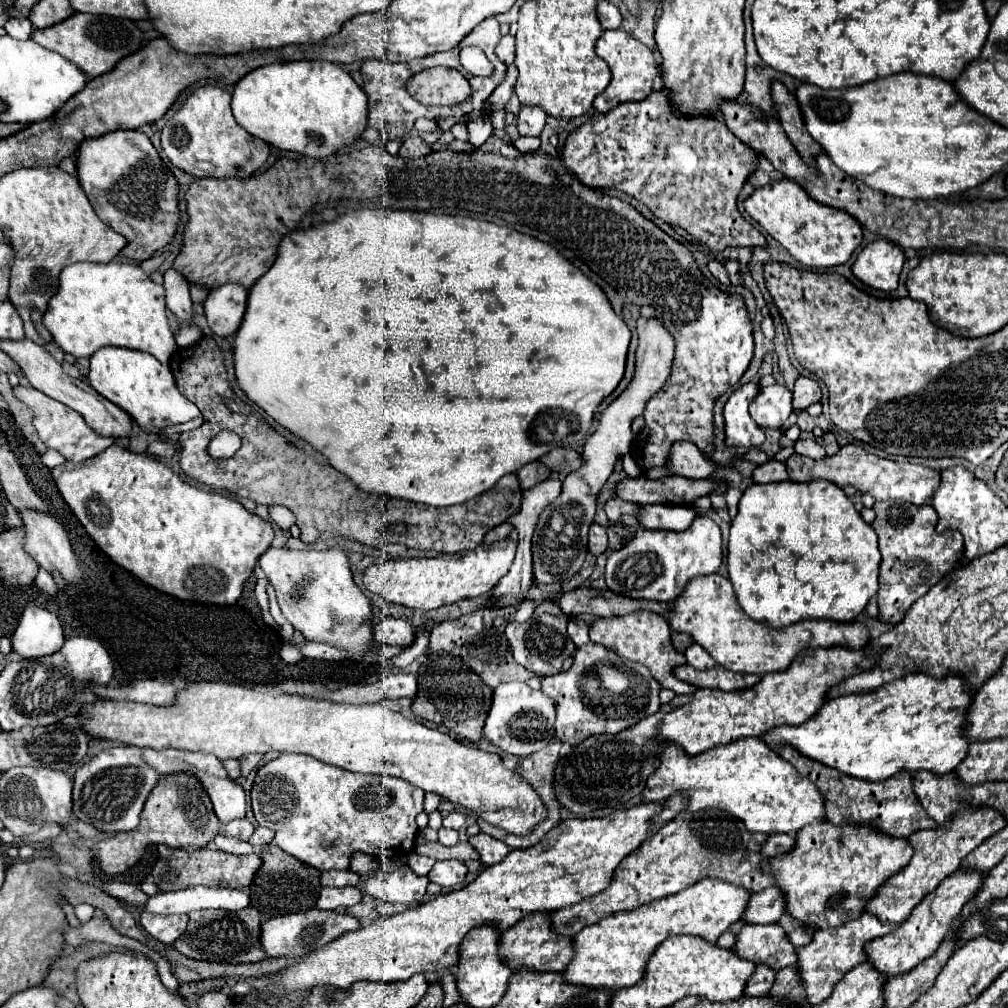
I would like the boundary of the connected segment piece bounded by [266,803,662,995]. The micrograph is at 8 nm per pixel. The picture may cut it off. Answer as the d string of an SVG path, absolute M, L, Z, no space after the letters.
M638 803L638 805L632 805L624 811L620 811L618 815L616 813L608 815L606 819L580 819L580 817L566 819L558 827L548 831L548 835L538 845L528 847L528 849L510 851L502 863L486 867L464 889L456 889L456 891L438 895L420 907L374 921L372 925L362 927L358 931L344 933L342 937L334 939L326 947L302 957L294 965L276 973L270 979L272 983L268 983L266 987L274 995L286 995L292 991L308 993L316 985L334 985L340 989L348 989L354 981L390 983L390 981L408 979L416 973L444 971L444 969L456 965L456 959L460 953L460 943L470 929L484 925L484 923L496 923L500 927L500 931L504 931L534 911L556 911L556 909L580 903L582 899L604 891L612 883L614 869L618 867L618 863L650 837L652 817L658 815L660 811L662 811L662 803Z

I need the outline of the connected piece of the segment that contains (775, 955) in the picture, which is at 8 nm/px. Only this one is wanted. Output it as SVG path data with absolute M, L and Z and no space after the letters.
M778 923L770 925L746 925L738 933L738 943L734 947L736 955L750 959L754 963L766 963L780 971L794 965L796 947L788 941L786 931Z

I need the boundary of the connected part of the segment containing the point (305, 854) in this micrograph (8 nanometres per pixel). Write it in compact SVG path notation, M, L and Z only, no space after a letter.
M282 753L280 757L276 757L274 761L266 763L264 767L258 769L256 779L254 779L254 787L252 787L252 811L254 817L258 821L258 825L264 825L268 829L272 829L276 833L274 843L284 849L288 855L294 855L296 859L304 861L306 865L316 867L318 871L328 871L328 869L348 869L350 865L350 857L352 853L360 851L366 855L384 855L384 857L404 857L414 849L414 841L416 841L416 833L418 833L418 825L416 825L416 815L422 813L424 809L424 791L418 787L412 787L410 783L406 783L404 779L396 779L396 777L382 777L382 775L362 775L362 773L352 773L334 765L326 765L314 757L308 755L300 755L300 753Z

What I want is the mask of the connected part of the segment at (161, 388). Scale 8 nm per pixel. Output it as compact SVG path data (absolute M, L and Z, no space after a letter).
M122 347L98 349L90 357L88 385L104 399L124 409L132 417L132 421L146 433L156 433L170 425L182 425L182 431L198 429L204 423L198 407L176 389L172 371L158 359L152 359L150 353Z

